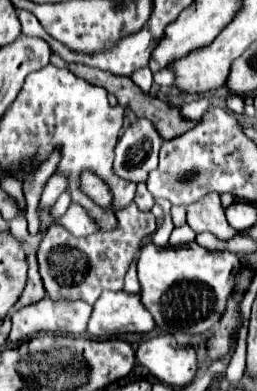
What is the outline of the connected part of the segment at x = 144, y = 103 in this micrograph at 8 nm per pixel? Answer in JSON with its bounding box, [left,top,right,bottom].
[50,55,194,139]

